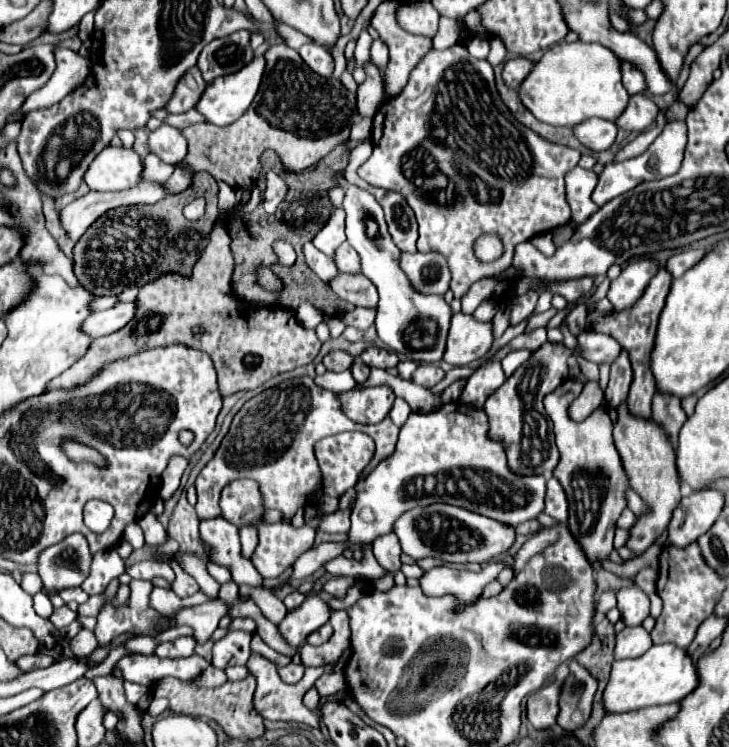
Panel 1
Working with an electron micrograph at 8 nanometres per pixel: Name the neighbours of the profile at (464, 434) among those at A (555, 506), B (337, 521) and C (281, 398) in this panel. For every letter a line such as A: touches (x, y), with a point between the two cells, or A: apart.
A: touches (544, 494)
B: touches (351, 521)
C: touches (386, 456)

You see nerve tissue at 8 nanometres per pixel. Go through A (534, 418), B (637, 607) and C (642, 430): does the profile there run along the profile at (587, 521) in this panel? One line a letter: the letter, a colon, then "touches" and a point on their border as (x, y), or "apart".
A: touches (549, 423)
B: apart
C: touches (619, 456)

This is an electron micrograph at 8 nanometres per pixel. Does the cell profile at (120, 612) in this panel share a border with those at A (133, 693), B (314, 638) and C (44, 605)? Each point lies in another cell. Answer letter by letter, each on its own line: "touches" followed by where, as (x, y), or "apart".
A: apart
B: apart
C: apart

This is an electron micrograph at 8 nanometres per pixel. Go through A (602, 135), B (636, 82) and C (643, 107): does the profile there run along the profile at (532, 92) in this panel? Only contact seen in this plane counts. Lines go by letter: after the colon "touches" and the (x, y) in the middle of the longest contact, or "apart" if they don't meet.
A: touches (593, 117)
B: touches (622, 82)
C: touches (623, 109)

